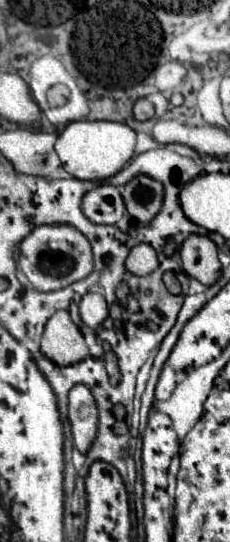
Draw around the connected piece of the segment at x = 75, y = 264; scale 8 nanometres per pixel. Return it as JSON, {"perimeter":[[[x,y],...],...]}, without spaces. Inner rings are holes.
{"perimeter":[[[40,225],[20,241],[16,263],[36,291],[56,291],[92,273],[92,249],[86,237],[70,225]]]}

